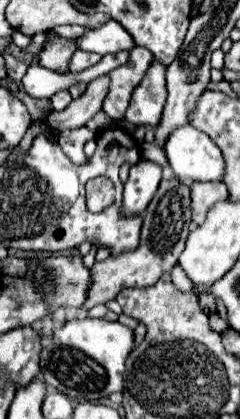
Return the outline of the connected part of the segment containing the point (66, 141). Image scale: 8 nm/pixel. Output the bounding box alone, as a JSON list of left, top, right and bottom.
[58,127,94,165]

